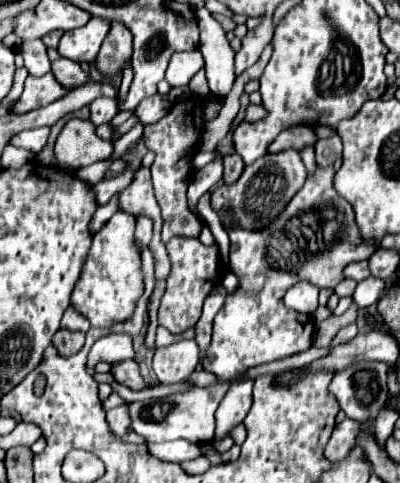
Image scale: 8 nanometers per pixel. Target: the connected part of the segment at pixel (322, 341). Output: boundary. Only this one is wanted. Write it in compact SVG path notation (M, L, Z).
M355 304L345 314L341 314L341 316L331 314L327 320L323 320L321 324L317 324L315 334L313 334L313 346L317 346L317 348L329 348L331 346L331 340L335 338L335 334L343 326L353 324L355 318L357 318L357 306Z

